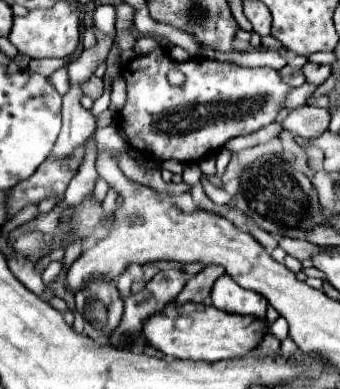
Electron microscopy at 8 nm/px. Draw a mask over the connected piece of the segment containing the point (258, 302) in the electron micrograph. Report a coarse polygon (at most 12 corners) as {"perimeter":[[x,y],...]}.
{"perimeter":[[221,275],[211,291],[213,307],[265,317],[267,299]]}

